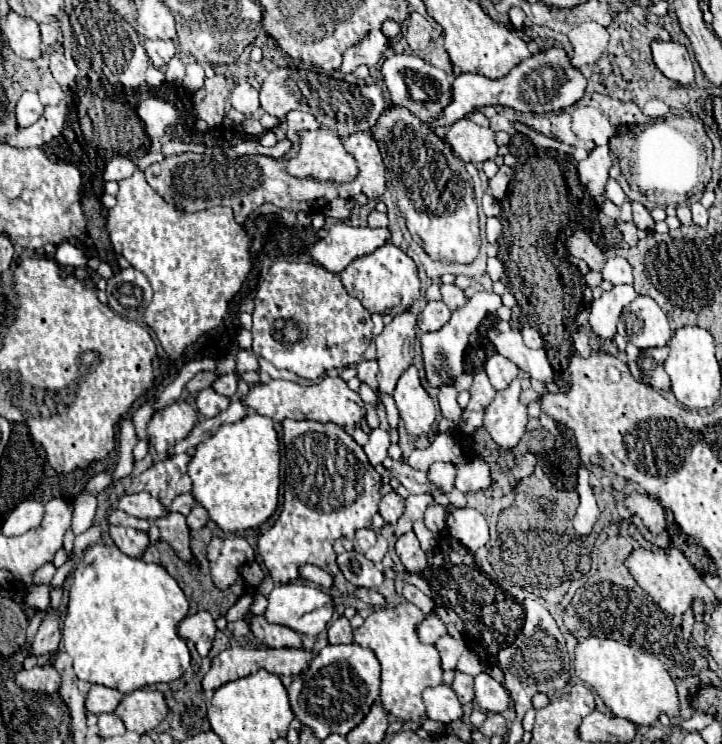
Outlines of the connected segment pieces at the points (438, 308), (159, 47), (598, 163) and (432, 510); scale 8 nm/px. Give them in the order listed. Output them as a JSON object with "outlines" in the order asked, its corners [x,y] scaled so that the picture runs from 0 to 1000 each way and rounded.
{"outlines":[[[[591,406],[580,441],[586,446],[605,446],[622,433],[622,427],[625,427],[625,417],[614,406]]],[[[220,51],[217,54],[201,54],[198,62],[201,62],[209,83],[215,86],[215,91],[229,89],[245,70],[240,54],[220,54]]],[[[843,195],[824,198],[814,211],[799,220],[802,242],[807,245],[816,262],[832,280],[835,288],[846,293],[857,293],[857,280],[843,272],[838,263],[838,249],[843,239],[843,228],[848,224]]],[[[611,677],[594,680],[591,688],[589,688],[589,707],[597,715],[607,718],[609,712],[618,708],[618,699],[625,685],[627,685],[625,677],[622,680],[611,680]]]]}

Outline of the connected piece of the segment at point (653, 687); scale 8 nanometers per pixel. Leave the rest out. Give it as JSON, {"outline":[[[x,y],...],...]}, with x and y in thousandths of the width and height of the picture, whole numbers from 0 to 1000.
{"outline":[[[816,855],[796,868],[796,906],[805,917],[821,922],[841,952],[857,962],[880,970],[882,976],[899,976],[913,968],[916,957],[927,962],[938,960],[938,927],[918,898],[918,892],[893,876],[882,876],[874,868],[843,858]]]}

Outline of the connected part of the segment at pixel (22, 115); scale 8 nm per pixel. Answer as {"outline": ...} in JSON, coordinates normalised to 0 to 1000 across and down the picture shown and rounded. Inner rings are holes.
{"outline":[[[32,124],[29,134],[24,137],[24,164],[26,169],[43,169],[46,164],[54,161],[60,151],[60,140],[46,124]]]}

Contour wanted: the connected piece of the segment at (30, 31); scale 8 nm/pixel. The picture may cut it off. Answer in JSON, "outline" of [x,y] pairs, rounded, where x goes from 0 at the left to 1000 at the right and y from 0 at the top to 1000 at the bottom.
{"outline":[[[12,16],[4,35],[4,48],[10,51],[15,67],[35,78],[35,81],[51,81],[57,75],[57,48],[54,48],[54,35],[43,24],[32,24],[21,16]]]}

